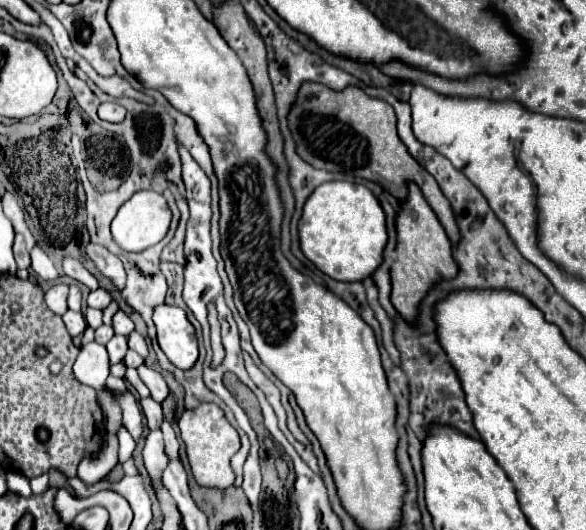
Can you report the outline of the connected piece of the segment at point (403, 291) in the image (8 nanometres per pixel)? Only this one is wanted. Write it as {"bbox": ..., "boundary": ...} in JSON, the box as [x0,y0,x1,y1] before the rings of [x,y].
{"bbox":[390,184,458,322],"boundary":[[[408,184],[408,196],[400,202],[400,212],[396,216],[396,232],[398,242],[394,248],[396,262],[390,268],[392,276],[392,304],[404,316],[404,320],[414,322],[418,304],[428,288],[440,278],[452,278],[458,272],[458,266],[452,258],[452,244],[442,228],[440,220],[434,216],[432,208],[426,204],[420,188],[416,184]]]}

